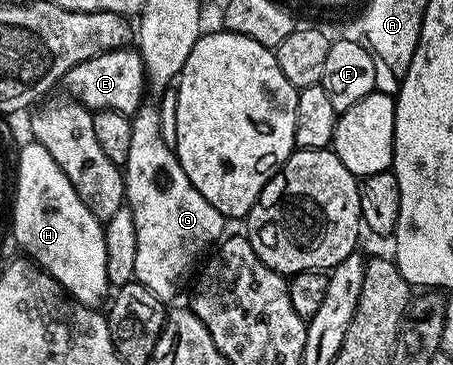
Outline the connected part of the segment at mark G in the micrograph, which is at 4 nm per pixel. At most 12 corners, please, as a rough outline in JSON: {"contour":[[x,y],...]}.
{"contour":[[159,105],[131,119],[122,173],[135,281],[169,300],[225,237],[182,172]]}

